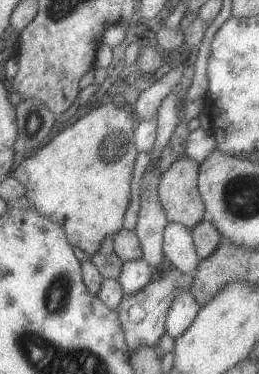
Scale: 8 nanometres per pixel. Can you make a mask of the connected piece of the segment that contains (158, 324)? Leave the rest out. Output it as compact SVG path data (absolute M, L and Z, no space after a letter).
M165 265L147 286L140 288L138 291L123 295L117 309L130 354L139 345L149 345L150 347L158 348L159 340L166 332L168 310L171 308L173 299L178 292L190 292L196 272L197 270L189 274L183 274L175 270L175 268Z

